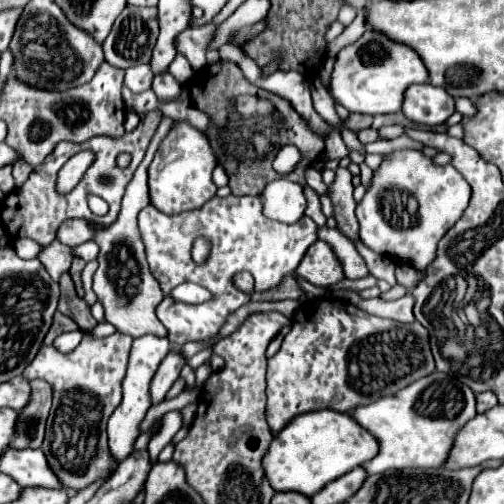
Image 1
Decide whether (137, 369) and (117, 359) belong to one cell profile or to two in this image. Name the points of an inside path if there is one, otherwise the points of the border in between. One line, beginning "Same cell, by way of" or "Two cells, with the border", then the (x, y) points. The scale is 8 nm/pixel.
Two cells, with the border (108, 443), (107, 422), (111, 418), (113, 411), (117, 409), (122, 401), (122, 382), (126, 375), (130, 350), (134, 340)

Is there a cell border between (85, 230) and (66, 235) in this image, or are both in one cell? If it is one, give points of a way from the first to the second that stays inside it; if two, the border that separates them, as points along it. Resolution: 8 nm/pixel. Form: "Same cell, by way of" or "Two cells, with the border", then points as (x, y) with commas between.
Same cell, by way of (76, 230)

